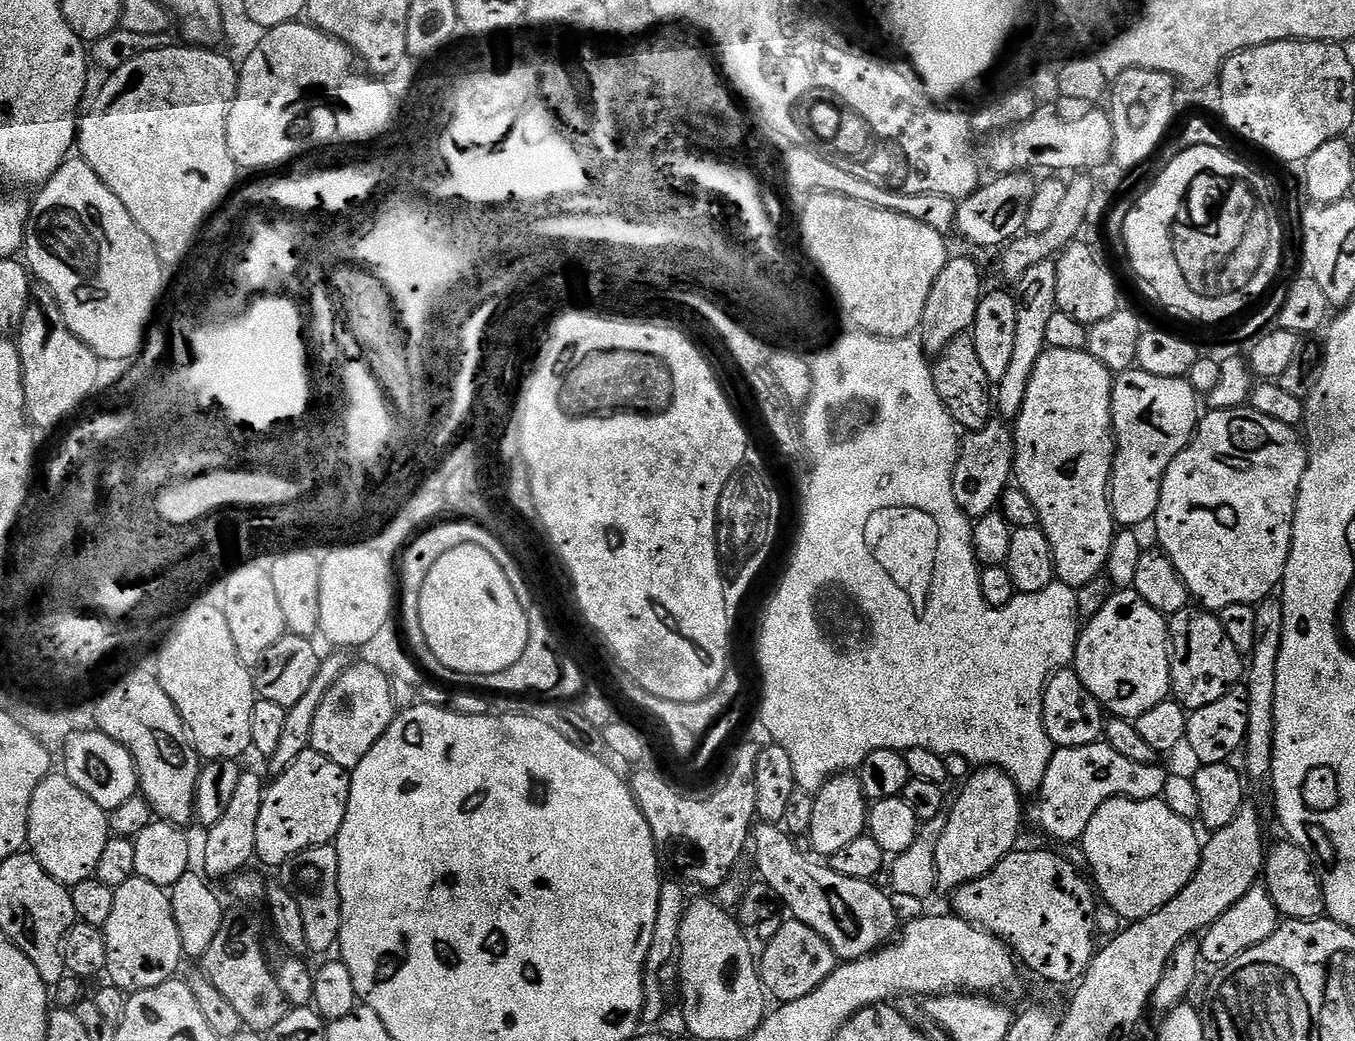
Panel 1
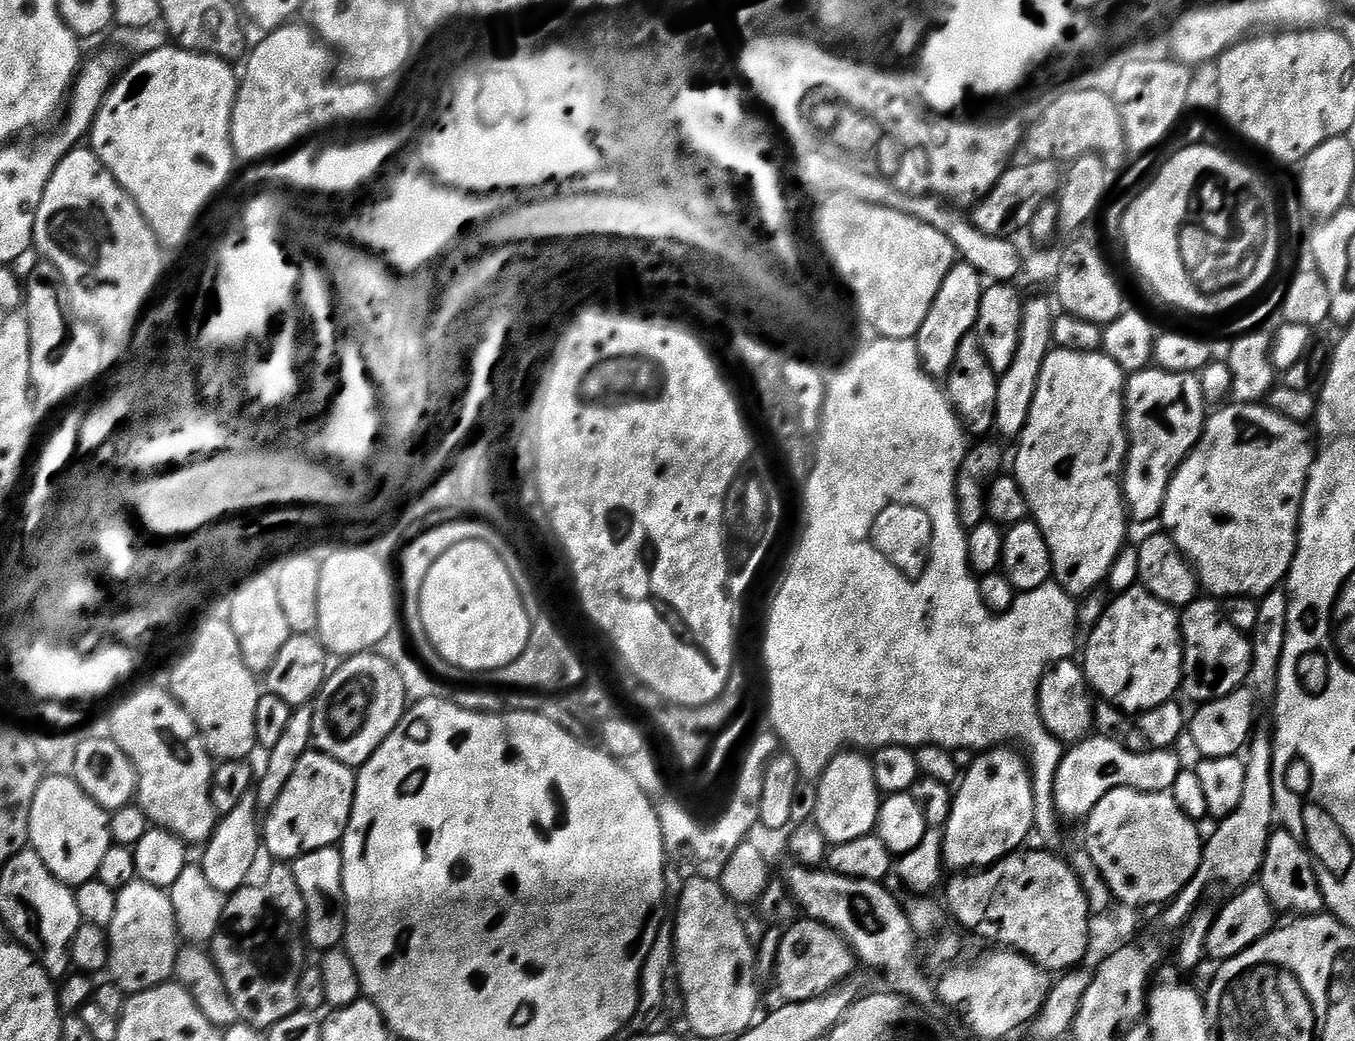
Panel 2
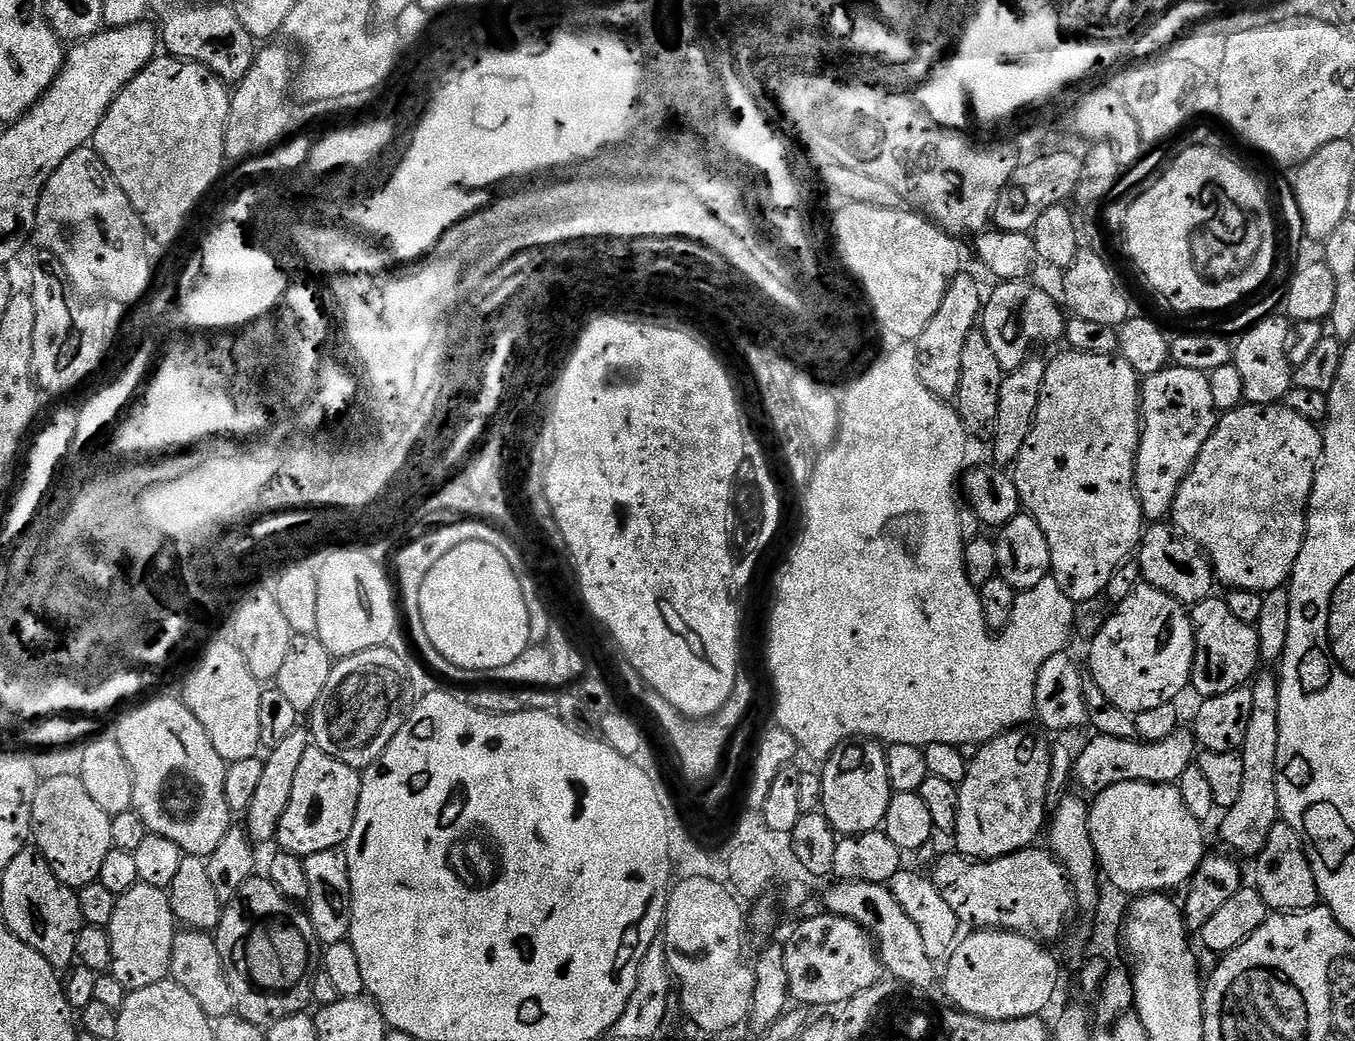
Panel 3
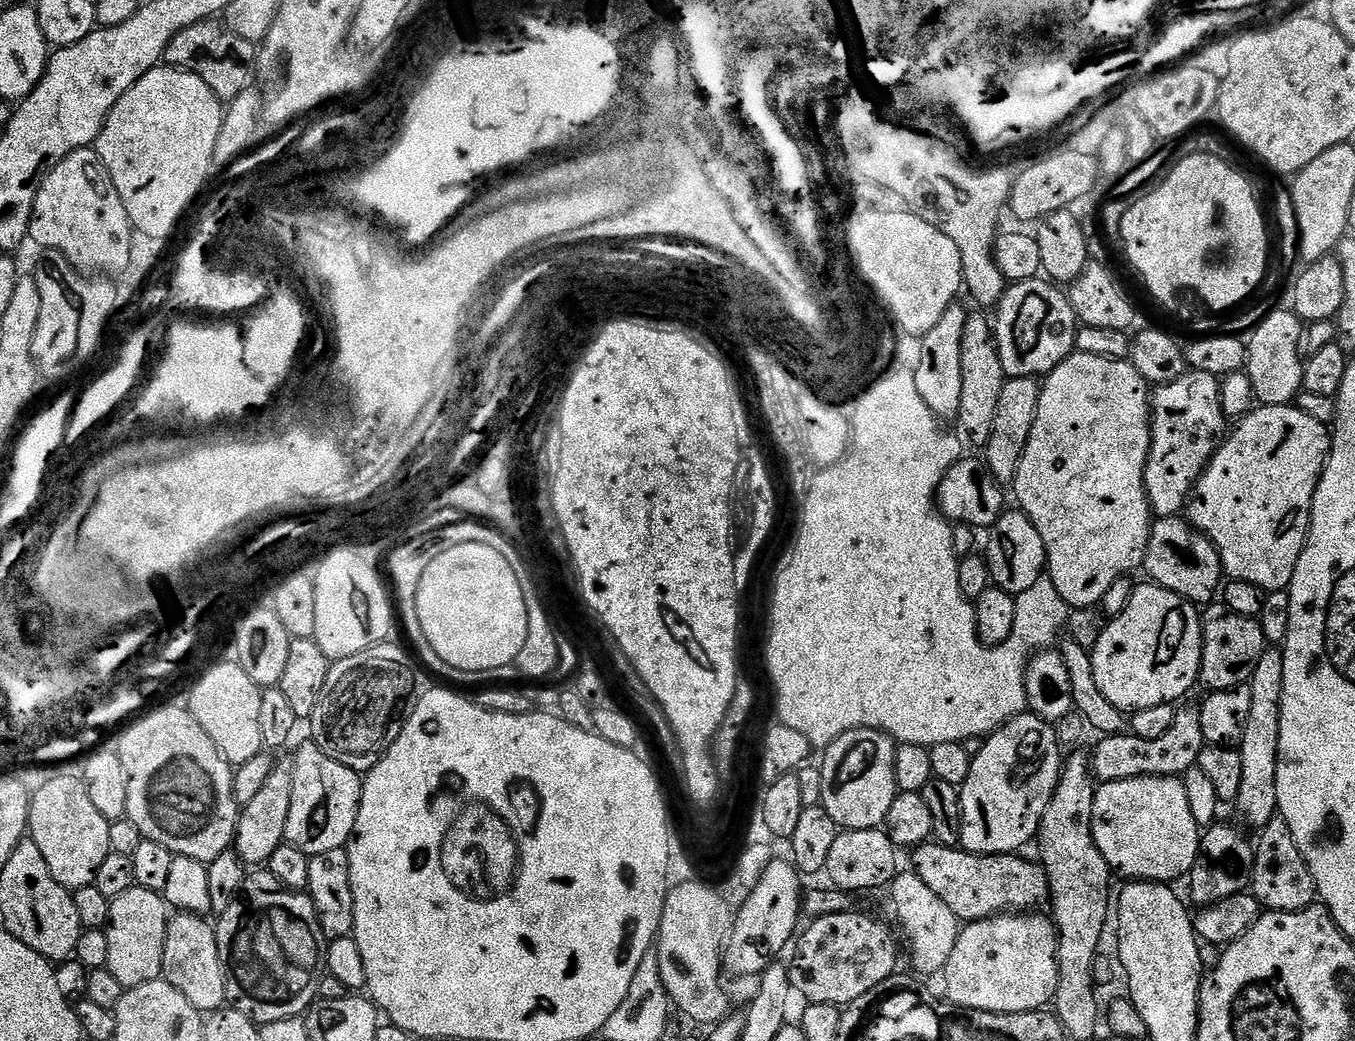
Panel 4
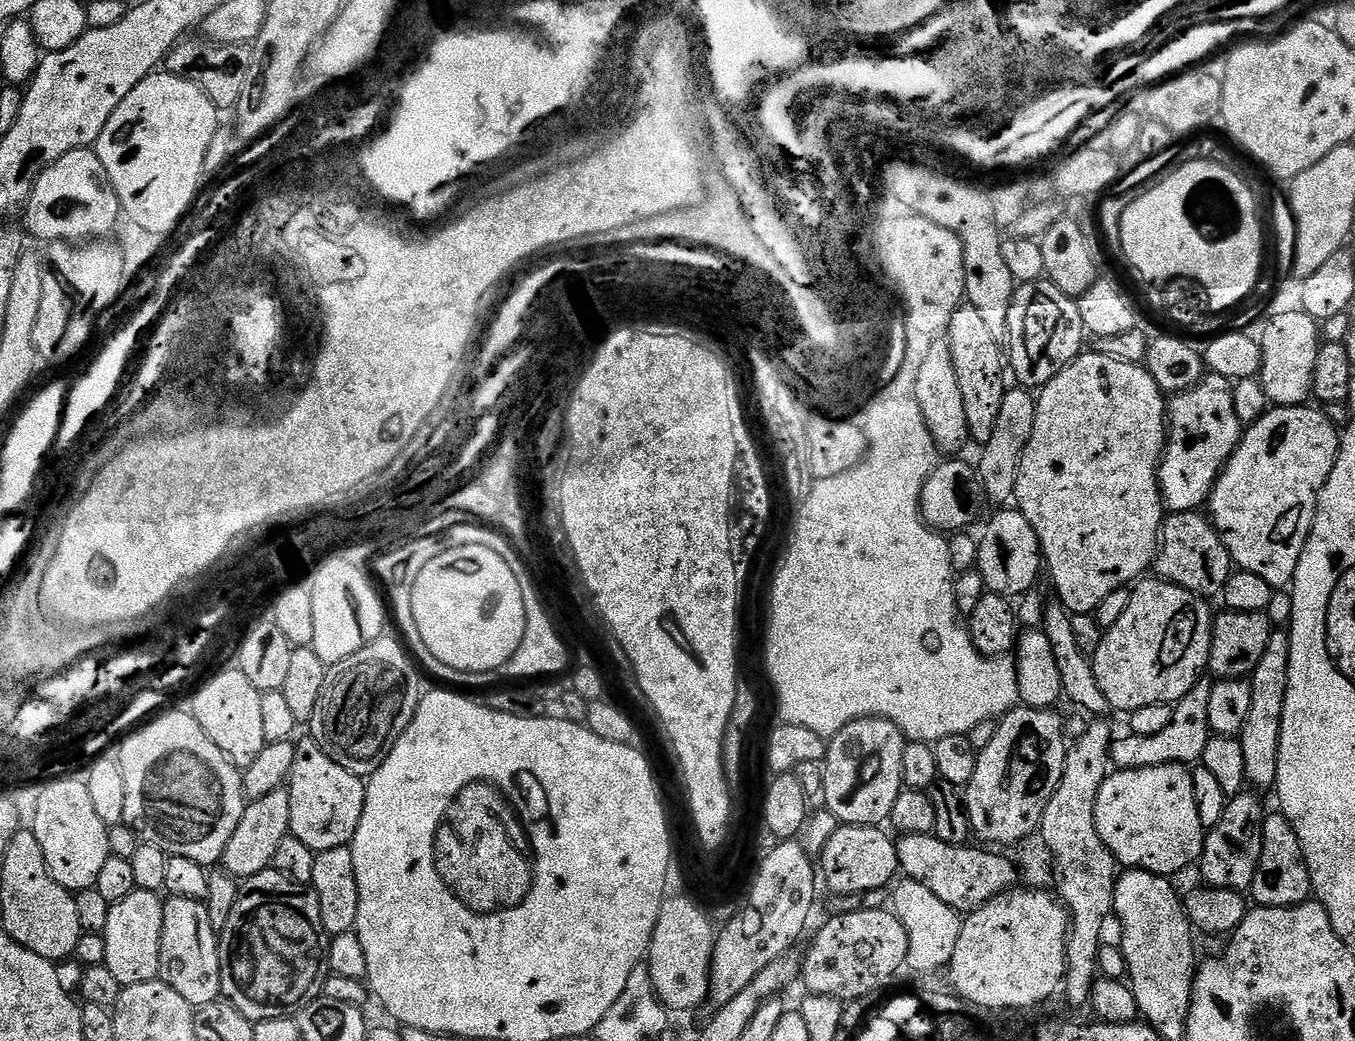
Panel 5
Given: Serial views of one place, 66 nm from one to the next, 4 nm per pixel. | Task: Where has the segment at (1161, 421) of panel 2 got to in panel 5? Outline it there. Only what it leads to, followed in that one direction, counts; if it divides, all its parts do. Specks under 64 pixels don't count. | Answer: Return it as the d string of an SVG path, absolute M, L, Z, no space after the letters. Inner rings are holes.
M1208 372L1200 383L1185 392L1175 393L1167 401L1166 443L1164 456L1160 460L1160 493L1169 513L1203 509L1207 505L1208 497L1212 495L1212 487L1220 477L1220 472L1228 464L1228 459L1236 453L1242 435L1242 425L1237 412L1234 411L1233 387L1233 381L1222 378L1222 374Z

